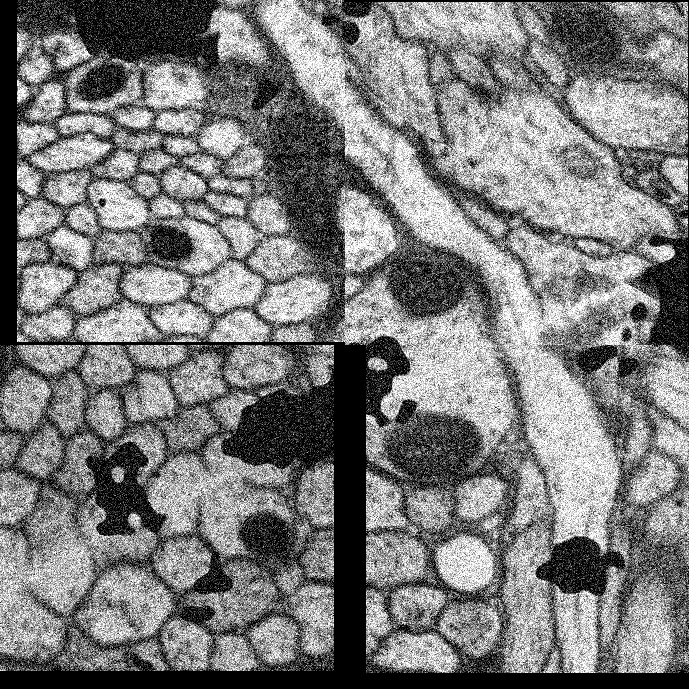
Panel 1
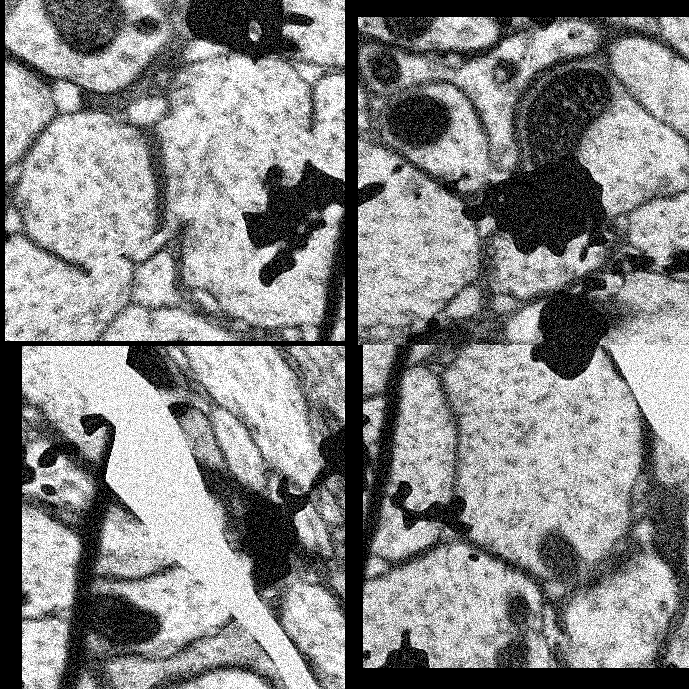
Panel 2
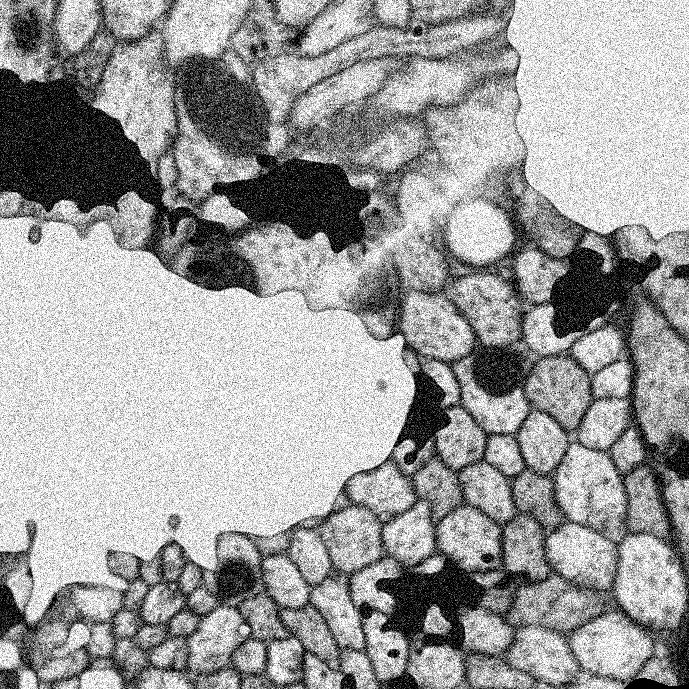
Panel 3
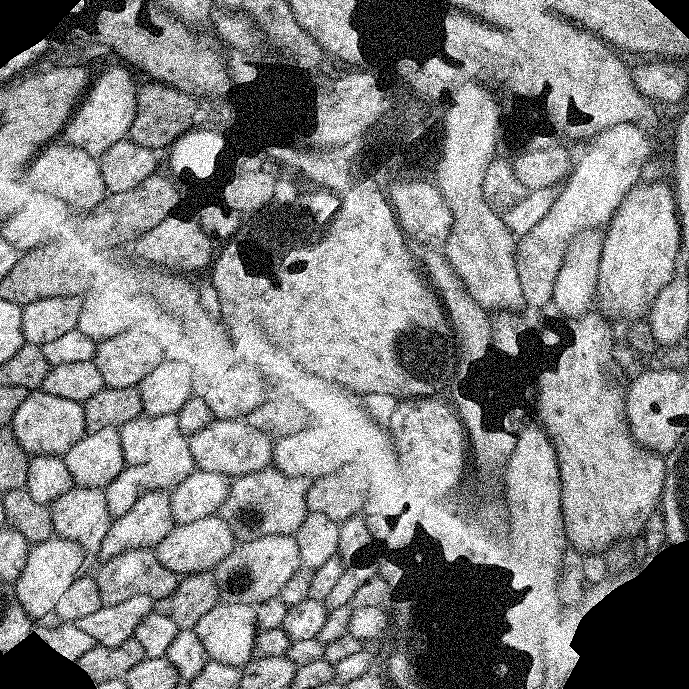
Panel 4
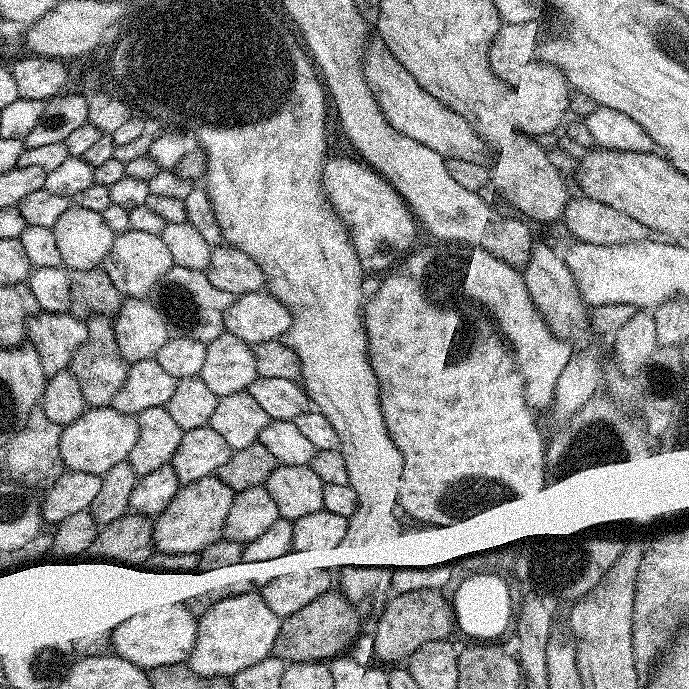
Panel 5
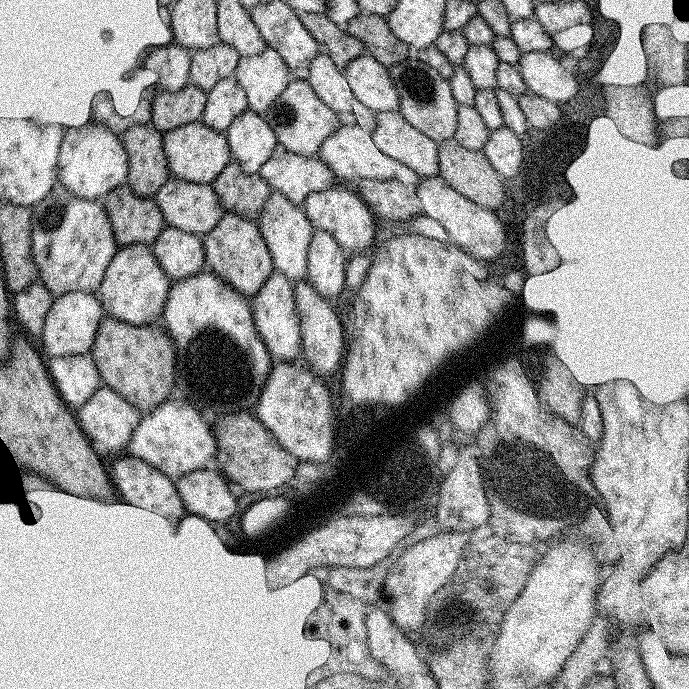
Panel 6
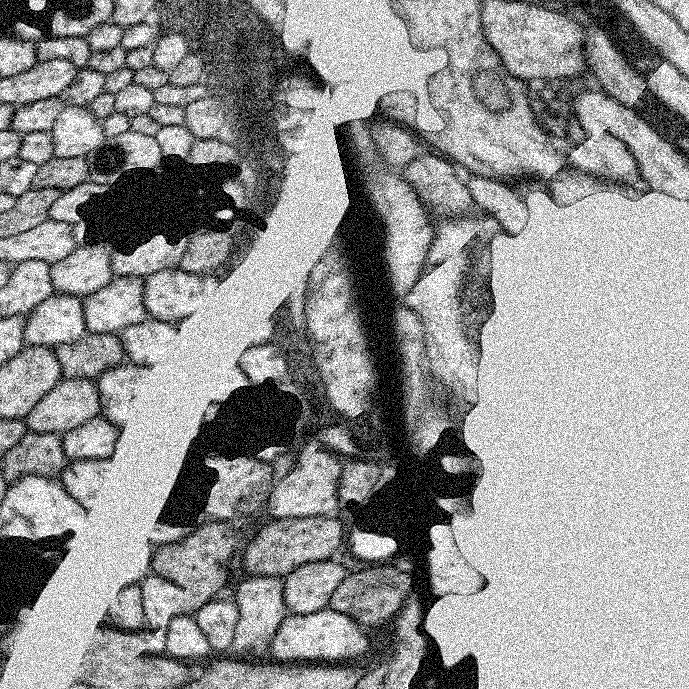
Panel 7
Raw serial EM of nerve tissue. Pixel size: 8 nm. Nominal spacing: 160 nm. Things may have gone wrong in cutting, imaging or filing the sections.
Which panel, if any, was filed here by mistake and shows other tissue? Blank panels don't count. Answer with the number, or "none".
2

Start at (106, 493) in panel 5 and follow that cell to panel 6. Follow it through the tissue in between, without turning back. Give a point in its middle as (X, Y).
(205, 69)

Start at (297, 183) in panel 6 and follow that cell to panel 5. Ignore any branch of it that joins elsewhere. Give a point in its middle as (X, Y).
(240, 413)

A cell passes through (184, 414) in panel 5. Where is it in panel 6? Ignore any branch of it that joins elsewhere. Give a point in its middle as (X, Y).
(299, 121)

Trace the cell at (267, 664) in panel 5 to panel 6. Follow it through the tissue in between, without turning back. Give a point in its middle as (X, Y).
(32, 305)

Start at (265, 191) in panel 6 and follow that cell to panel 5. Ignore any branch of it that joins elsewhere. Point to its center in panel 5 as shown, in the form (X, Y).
(248, 468)

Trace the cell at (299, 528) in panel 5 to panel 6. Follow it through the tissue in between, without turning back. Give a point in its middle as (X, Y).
(221, 355)

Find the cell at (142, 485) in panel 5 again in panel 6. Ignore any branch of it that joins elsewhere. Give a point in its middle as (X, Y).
(227, 99)

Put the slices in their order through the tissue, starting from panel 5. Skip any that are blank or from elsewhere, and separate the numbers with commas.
5, 4, 7, 1, 3, 6

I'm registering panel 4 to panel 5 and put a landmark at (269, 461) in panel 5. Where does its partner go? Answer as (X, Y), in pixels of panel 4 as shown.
(129, 395)

